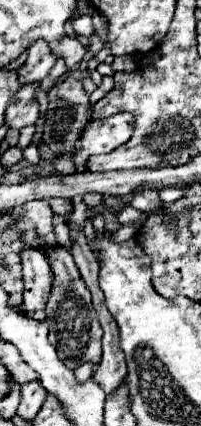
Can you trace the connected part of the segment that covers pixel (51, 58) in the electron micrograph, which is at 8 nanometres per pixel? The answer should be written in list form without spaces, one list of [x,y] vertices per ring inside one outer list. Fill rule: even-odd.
[[[37,40],[29,46],[29,56],[27,62],[19,68],[19,82],[37,82],[43,80],[51,68],[55,66],[57,56],[51,52],[49,44],[45,40]]]

